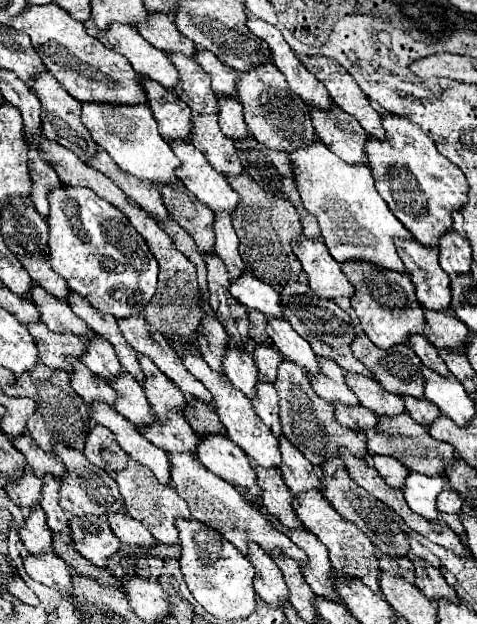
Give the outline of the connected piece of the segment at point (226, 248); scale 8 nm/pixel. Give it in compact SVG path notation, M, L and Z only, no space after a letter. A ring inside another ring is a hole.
M216 214L216 222L214 222L214 232L216 232L216 246L214 252L222 258L222 262L226 264L230 278L236 280L246 272L246 264L240 258L238 252L238 236L234 232L232 226L232 218L228 214Z

